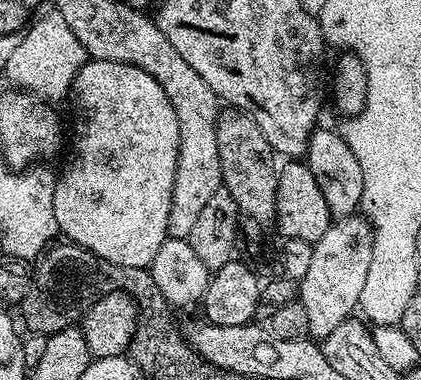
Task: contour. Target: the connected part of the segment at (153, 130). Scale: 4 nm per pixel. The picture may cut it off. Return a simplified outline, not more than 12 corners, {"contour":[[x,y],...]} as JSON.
{"contour":[[88,58],[53,217],[150,268],[179,156],[165,89]]}

